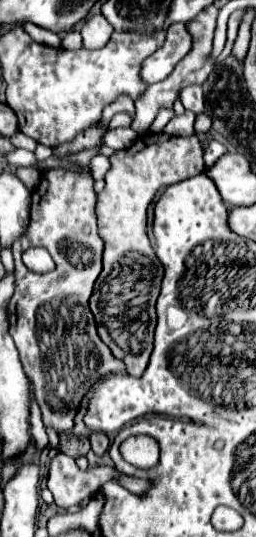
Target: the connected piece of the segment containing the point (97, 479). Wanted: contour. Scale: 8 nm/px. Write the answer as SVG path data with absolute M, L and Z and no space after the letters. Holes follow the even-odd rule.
M60 452L51 460L50 473L48 473L48 481L46 481L46 485L48 485L48 489L52 491L56 505L62 507L62 509L68 509L68 507L80 505L86 497L94 495L104 483L112 479L119 480L120 484L126 489L130 489L130 493L134 493L134 495L142 495L142 493L146 493L146 489L150 489L150 481L121 475L114 469L114 467L102 466L98 467L98 469L80 471L78 465L76 465L75 459L63 452ZM90 487L94 487L94 489L90 489Z

